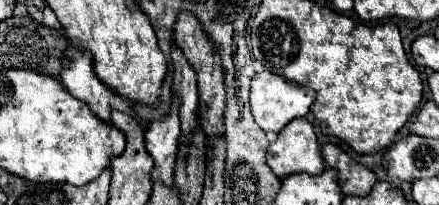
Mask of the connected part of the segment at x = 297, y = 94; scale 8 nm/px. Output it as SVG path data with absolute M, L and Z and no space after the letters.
M265 70L261 74L255 74L253 80L251 80L251 114L257 122L257 126L265 132L279 134L285 124L289 124L295 118L305 116L309 112L313 100L315 100L313 90L309 90L307 86L295 84L287 78L281 78L277 74L269 72L269 70Z

